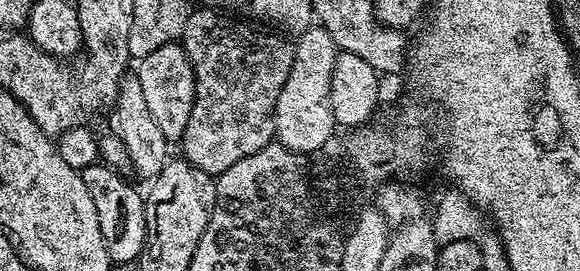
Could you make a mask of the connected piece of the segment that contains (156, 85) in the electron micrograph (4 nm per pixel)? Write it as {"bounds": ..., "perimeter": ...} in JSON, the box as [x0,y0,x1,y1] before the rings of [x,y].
{"bounds":[135,42,195,142],"perimeter":[[[177,42],[159,46],[159,50],[136,61],[135,75],[143,86],[143,95],[155,123],[163,129],[163,138],[170,142],[181,141],[187,121],[191,119],[191,108],[195,106],[195,74],[184,47]]]}

